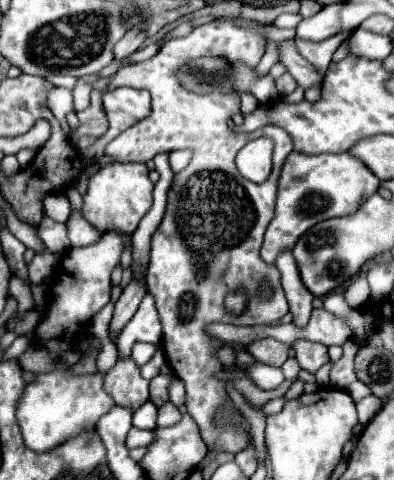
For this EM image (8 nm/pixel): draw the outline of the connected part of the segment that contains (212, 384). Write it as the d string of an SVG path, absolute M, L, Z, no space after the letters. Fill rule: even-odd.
M216 20L194 28L186 38L170 40L150 60L120 68L106 90L120 86L148 90L152 94L152 114L114 138L106 146L108 156L102 156L96 162L98 166L114 160L148 162L152 156L166 150L194 150L190 164L174 176L170 206L166 206L164 220L152 238L146 284L160 314L166 362L186 384L188 414L200 426L200 434L208 446L218 446L224 452L234 454L248 446L248 434L234 424L234 416L240 412L226 392L226 382L218 378L218 374L224 370L222 362L218 360L218 350L224 344L218 338L208 336L204 328L214 322L240 326L270 324L278 322L288 312L288 302L284 290L280 288L280 272L276 272L274 264L264 264L260 258L260 246L264 230L274 214L280 168L292 150L292 138L282 128L274 128L274 124L266 124L264 128L248 134L228 134L228 118L232 112L238 112L240 98L224 92L214 92L208 96L192 94L180 86L176 70L192 56L224 56L228 62L244 60L248 66L256 66L264 54L264 46L266 38L262 34L248 32L232 22ZM250 136L268 136L274 140L272 171L262 184L242 178L234 168L234 156L248 140L252 140ZM264 278L274 282L274 298L268 302L260 300L256 294L258 282ZM240 288L244 288L248 304L240 314L228 312L228 308L224 308L224 298L228 292Z

